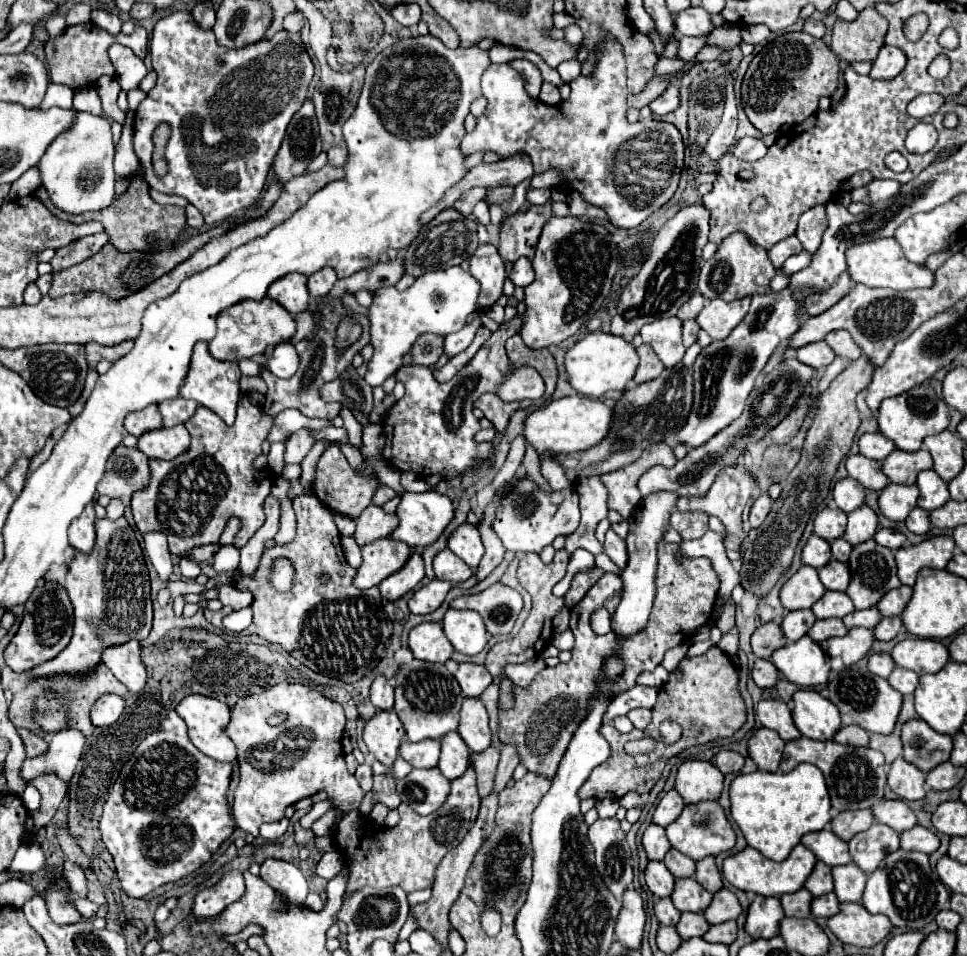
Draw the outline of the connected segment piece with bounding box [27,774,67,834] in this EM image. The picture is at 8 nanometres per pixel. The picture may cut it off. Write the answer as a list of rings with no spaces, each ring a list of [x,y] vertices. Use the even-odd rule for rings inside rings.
[[[55,774],[37,776],[31,780],[31,784],[41,792],[41,810],[32,813],[31,820],[27,821],[27,830],[33,834],[55,816],[63,802],[65,792],[67,792],[67,784],[61,778],[57,778]]]

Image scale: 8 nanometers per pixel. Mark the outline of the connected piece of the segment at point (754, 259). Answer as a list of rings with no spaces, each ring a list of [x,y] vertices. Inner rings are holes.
[[[735,232],[729,238],[725,238],[719,244],[715,256],[703,264],[701,276],[699,276],[699,292],[705,298],[723,298],[727,302],[753,296],[753,294],[765,294],[765,290],[769,290],[769,282],[773,274],[775,274],[775,268],[769,262],[767,250],[761,246],[755,246],[745,232]]]

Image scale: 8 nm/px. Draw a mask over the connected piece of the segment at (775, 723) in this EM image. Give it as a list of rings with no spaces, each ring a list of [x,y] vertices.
[[[761,700],[755,708],[755,718],[765,726],[775,730],[785,742],[795,740],[801,736],[801,732],[795,728],[791,720],[791,710],[785,702],[775,700]]]

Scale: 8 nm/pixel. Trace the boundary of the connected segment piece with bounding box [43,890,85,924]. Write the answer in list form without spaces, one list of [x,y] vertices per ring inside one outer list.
[[[47,890],[43,894],[45,902],[47,902],[47,908],[49,908],[49,916],[53,922],[57,924],[77,924],[77,922],[83,922],[83,914],[77,912],[69,902],[67,902],[67,896],[61,894],[61,892],[53,892],[53,890]]]

